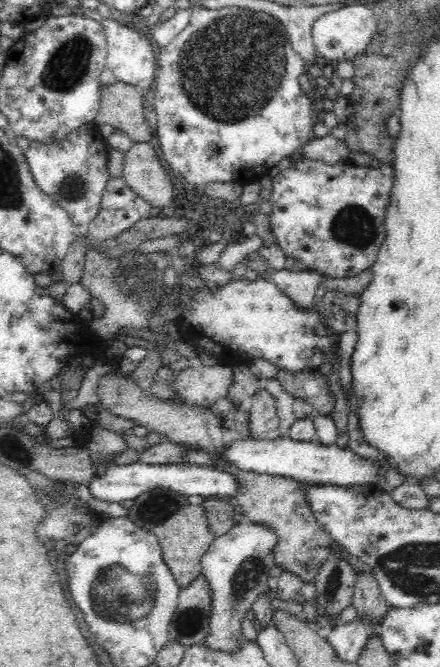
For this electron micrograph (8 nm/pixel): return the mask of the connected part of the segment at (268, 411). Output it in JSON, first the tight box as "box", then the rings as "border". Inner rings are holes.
{"box":[247,388,278,438],"border":[[[265,388],[258,389],[252,396],[250,410],[247,412],[250,430],[247,434],[252,438],[260,438],[262,434],[268,434],[276,430],[278,417],[276,415],[276,405],[274,398]]]}

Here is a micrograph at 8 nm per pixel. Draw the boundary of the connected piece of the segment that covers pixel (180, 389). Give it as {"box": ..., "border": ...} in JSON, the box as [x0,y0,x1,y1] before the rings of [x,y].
{"box":[172,365,236,408],"border":[[[217,365],[198,368],[186,368],[174,372],[172,389],[184,399],[184,402],[209,408],[220,398],[227,398],[232,386],[236,365]]]}

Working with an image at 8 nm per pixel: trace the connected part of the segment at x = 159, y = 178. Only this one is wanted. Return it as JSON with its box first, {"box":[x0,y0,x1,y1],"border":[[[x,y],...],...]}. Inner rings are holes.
{"box":[121,142,175,209],"border":[[[147,142],[134,143],[130,150],[124,153],[121,177],[124,184],[140,198],[143,198],[151,207],[156,206],[164,209],[171,204],[175,192],[168,171],[163,169],[154,149]]]}

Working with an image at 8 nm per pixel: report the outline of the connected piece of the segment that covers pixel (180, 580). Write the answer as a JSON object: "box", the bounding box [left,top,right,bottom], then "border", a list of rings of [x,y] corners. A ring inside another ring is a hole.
{"box":[127,489,215,590],"border":[[[166,489],[146,492],[134,501],[134,505],[128,509],[127,518],[158,539],[162,549],[161,557],[177,586],[181,590],[189,588],[192,581],[201,574],[202,555],[206,554],[215,539],[210,533],[205,511],[201,505],[188,503],[186,496]]]}

